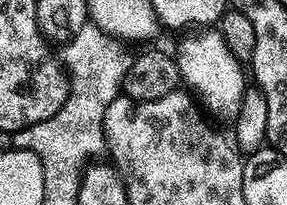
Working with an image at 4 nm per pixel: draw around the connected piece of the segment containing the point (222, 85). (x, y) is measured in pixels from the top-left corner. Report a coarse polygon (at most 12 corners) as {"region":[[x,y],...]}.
{"region":[[216,29],[184,38],[181,82],[211,115],[234,121],[248,88]]}

